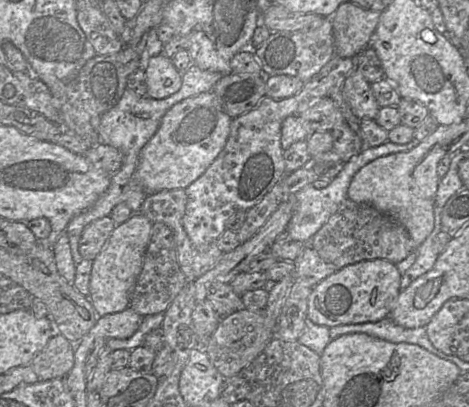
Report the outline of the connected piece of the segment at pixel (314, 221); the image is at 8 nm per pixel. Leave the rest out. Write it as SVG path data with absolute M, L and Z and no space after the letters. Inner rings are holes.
M413 139L407 144L395 144L389 140L376 147L364 147L364 149L356 156L352 157L345 163L343 169L332 180L332 182L323 189L317 189L312 184L305 186L293 196L288 196L293 201L293 215L288 223L286 234L293 241L301 241L309 243L312 237L319 229L329 220L329 218L337 212L341 204L348 198L348 188L355 174L366 164L371 161L389 154L408 151L416 147L421 141Z

